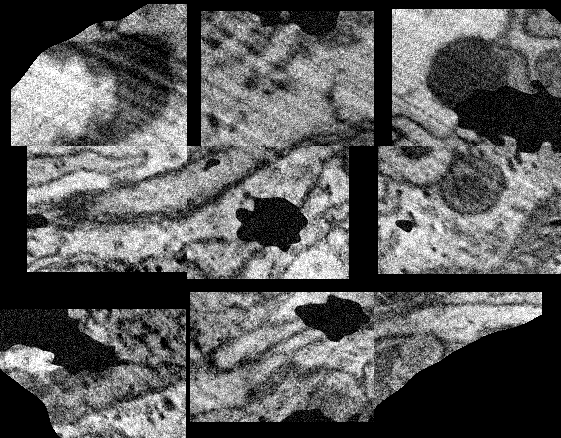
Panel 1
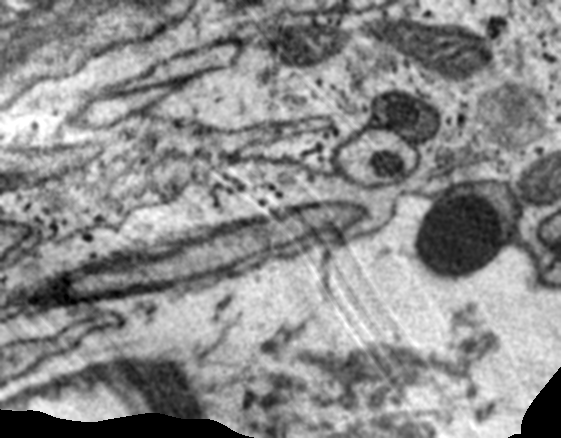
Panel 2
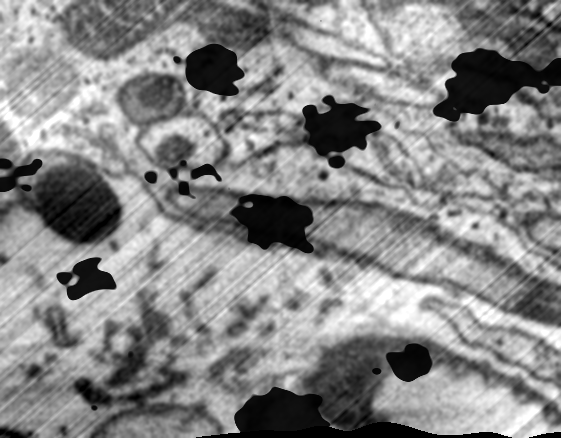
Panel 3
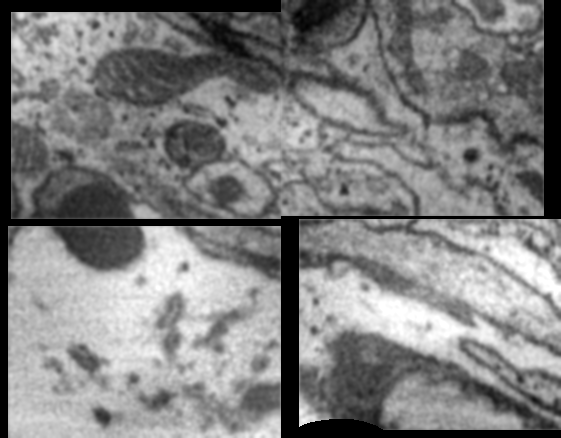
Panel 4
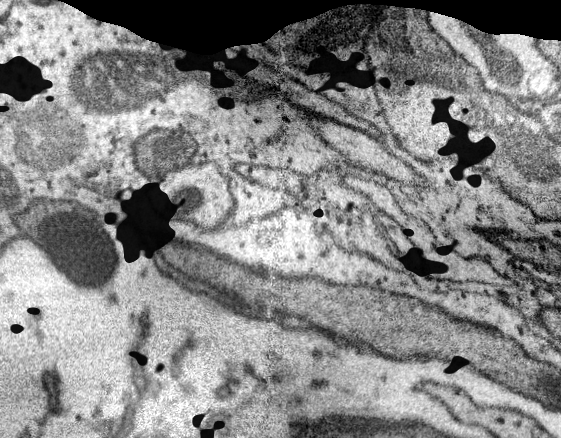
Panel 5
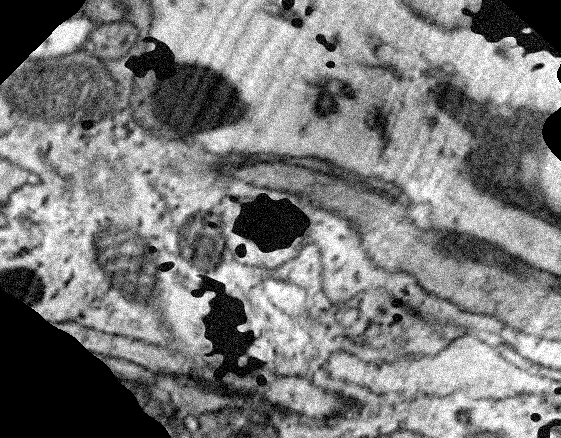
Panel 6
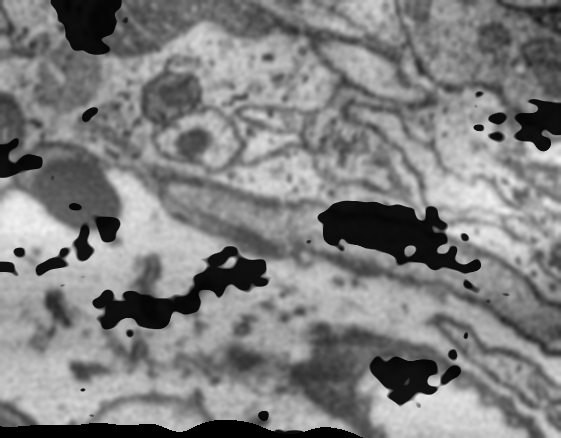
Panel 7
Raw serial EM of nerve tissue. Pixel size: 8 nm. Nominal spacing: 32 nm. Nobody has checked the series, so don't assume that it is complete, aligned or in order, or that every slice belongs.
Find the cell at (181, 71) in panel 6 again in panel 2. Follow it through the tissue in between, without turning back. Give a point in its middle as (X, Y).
(473, 221)

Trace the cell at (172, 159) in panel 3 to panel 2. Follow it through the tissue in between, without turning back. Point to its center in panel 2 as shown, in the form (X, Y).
(382, 155)

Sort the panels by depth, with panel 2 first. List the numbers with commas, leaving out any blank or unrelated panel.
2, 1, 3, 5, 7, 4, 6

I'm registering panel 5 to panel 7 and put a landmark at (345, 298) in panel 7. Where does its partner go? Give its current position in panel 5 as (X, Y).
(321, 372)

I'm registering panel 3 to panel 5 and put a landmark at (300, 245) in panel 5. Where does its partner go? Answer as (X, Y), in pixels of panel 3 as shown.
(299, 172)

